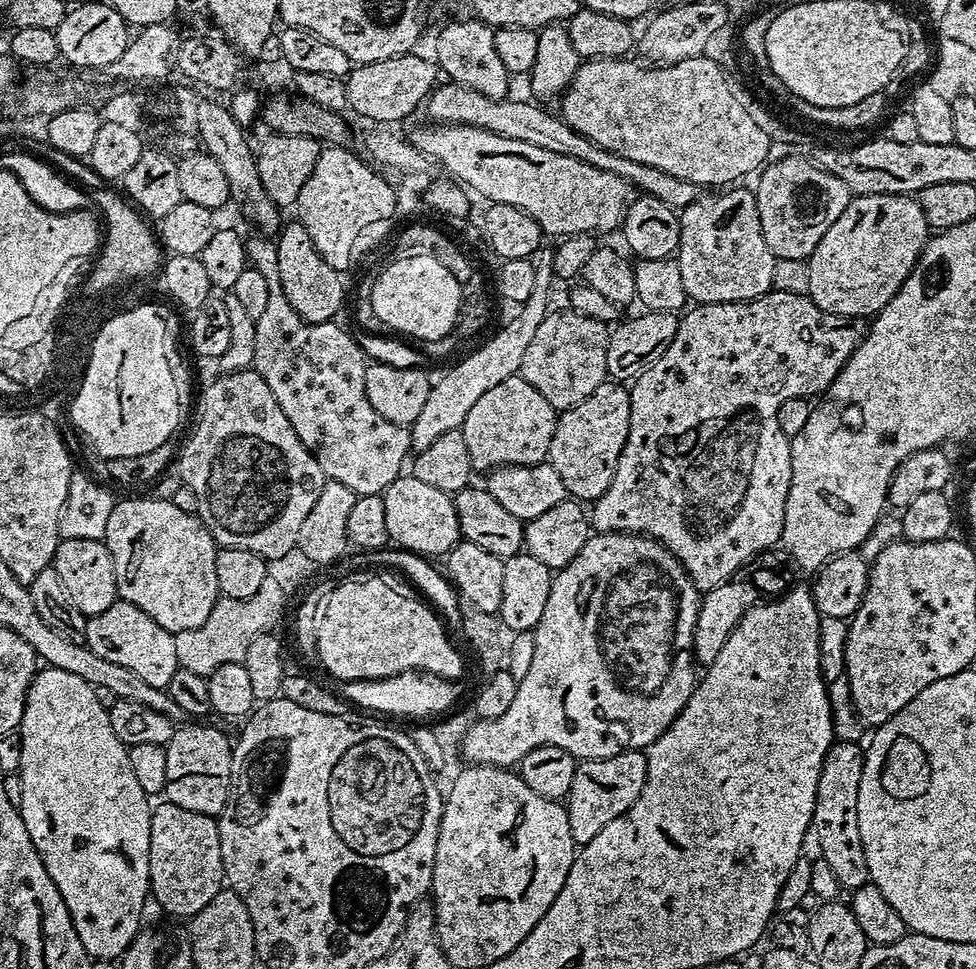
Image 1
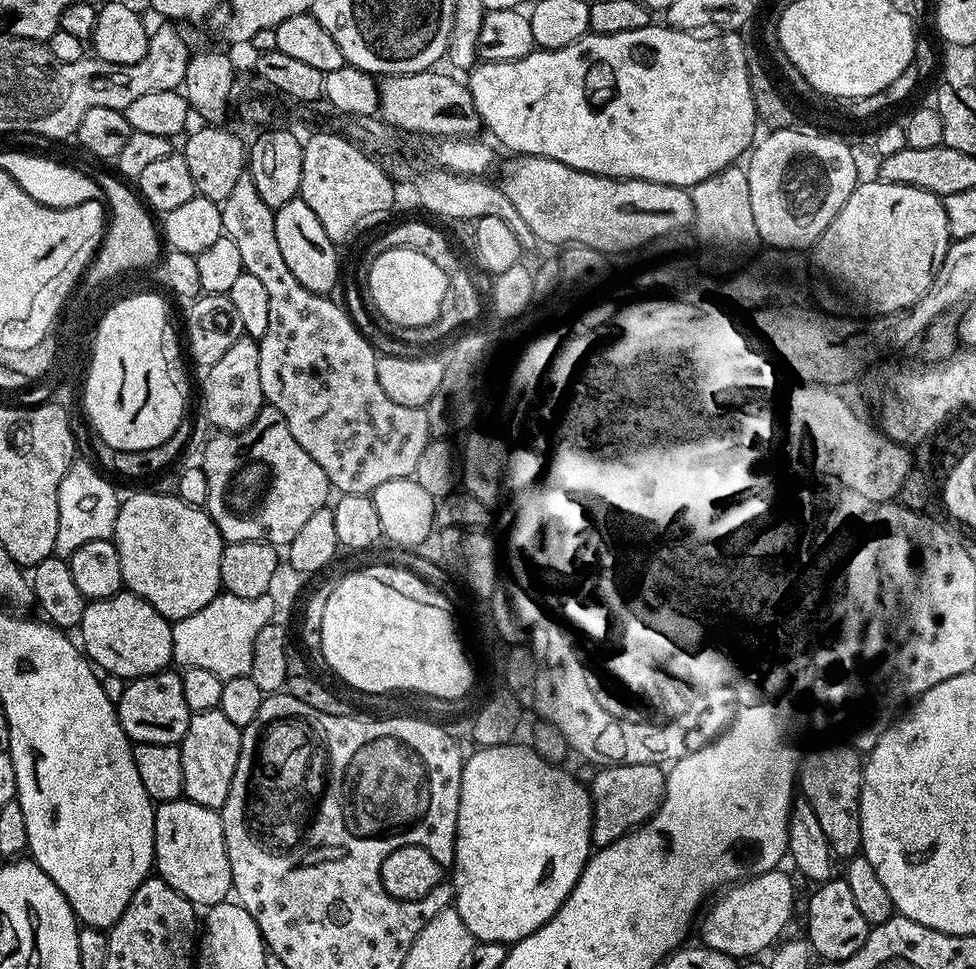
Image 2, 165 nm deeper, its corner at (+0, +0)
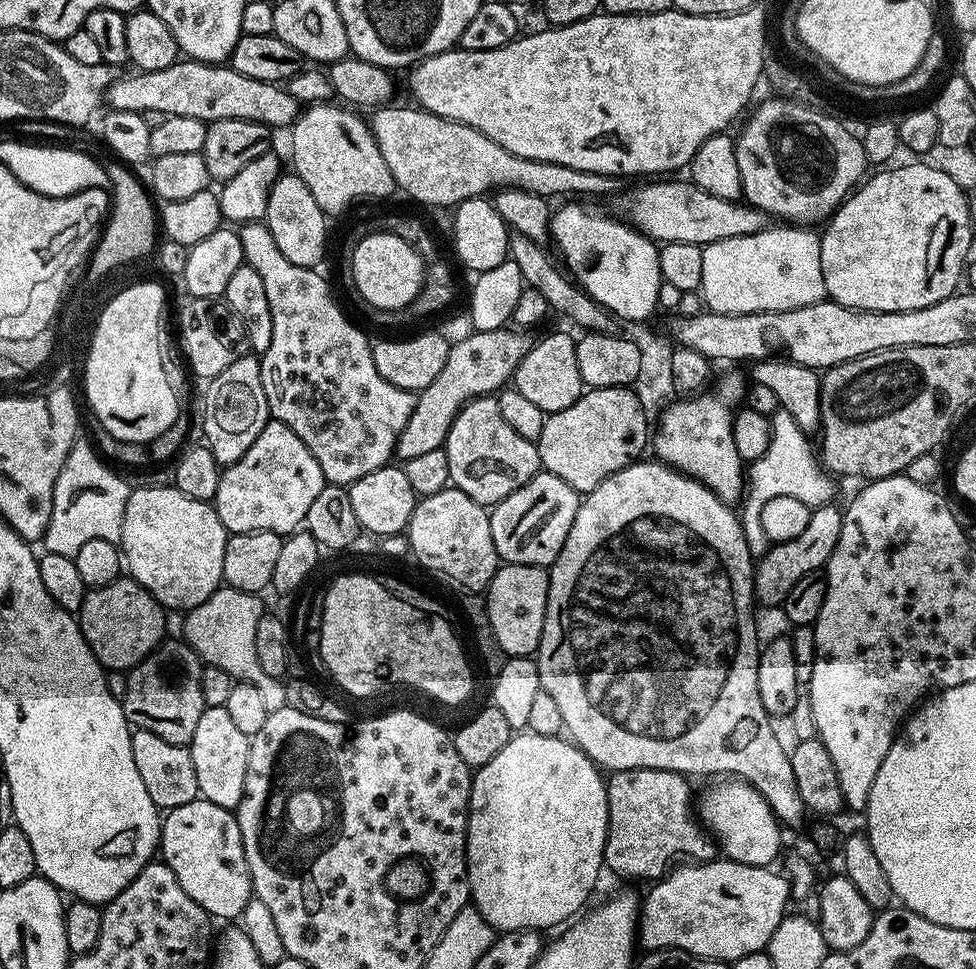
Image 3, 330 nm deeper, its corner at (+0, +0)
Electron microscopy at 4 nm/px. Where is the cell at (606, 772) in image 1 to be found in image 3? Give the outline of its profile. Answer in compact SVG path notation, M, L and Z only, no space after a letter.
M635 768L611 773L606 783L608 837L604 863L607 871L632 880L655 882L673 867L675 856L684 856L680 858L688 862L717 859L717 845L694 811L694 792L692 796L687 775L657 768Z

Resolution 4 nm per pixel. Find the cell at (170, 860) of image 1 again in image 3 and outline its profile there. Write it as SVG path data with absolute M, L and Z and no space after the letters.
M203 798L171 809L163 817L158 848L162 853L163 863L174 870L174 878L178 878L182 890L186 890L186 894L190 894L190 898L194 898L194 902L198 902L198 906L202 906L202 910L206 910L217 921L235 921L244 913L246 902L254 899L250 870L246 866L246 850L242 846L242 830L233 809L214 806L214 802Z

